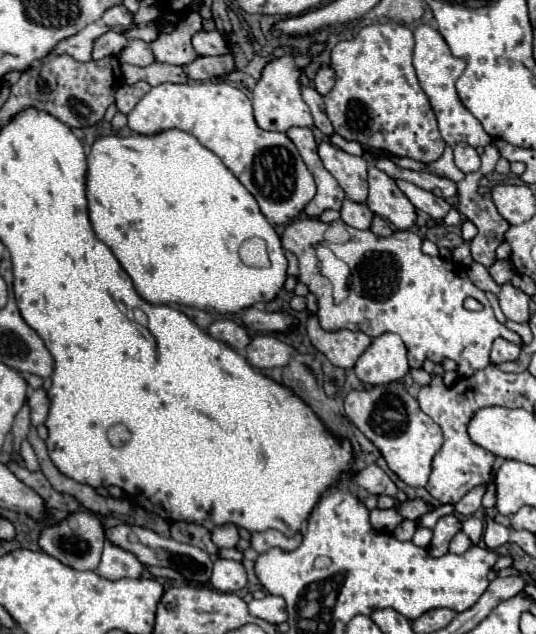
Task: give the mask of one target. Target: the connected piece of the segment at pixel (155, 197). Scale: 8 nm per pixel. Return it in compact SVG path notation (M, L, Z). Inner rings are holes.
M164 129L160 133L154 135L128 135L128 137L120 137L120 135L106 135L106 137L98 137L92 145L92 151L88 155L88 169L86 169L86 199L88 199L88 213L90 213L90 223L92 229L96 233L96 237L100 241L104 241L112 253L116 255L116 259L120 261L120 265L124 267L124 271L132 277L134 287L138 291L138 295L142 299L146 299L152 305L168 305L168 303L180 303L180 305L188 305L188 307L196 307L208 313L220 313L223 315L234 315L246 307L252 307L254 303L268 303L272 301L284 281L286 281L286 267L288 261L284 257L284 249L280 245L280 237L274 231L274 227L266 221L266 217L262 215L256 199L252 197L252 193L234 177L234 173L220 161L218 155L214 155L210 149L206 149L204 145L198 143L198 139L186 131L180 129ZM250 237L262 237L268 245L268 257L270 257L270 267L268 269L256 269L256 267L248 267L240 261L238 257L238 247L242 245L244 239Z

